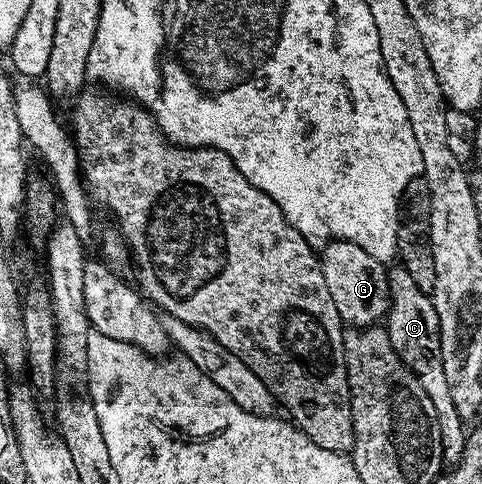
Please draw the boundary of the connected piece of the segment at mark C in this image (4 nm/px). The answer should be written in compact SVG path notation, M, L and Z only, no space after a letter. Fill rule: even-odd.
M396 266L396 269L393 267L389 271L388 294L388 337L402 362L406 362L406 366L415 374L418 382L422 382L422 390L426 390L430 402L434 402L434 410L438 410L444 460L453 466L459 463L463 456L466 424L461 420L458 406L454 406L454 398L450 398L450 386L446 384L446 370L440 349L440 319L432 305L432 297L429 293L418 290L418 286L414 286L414 278L410 278L403 266Z

